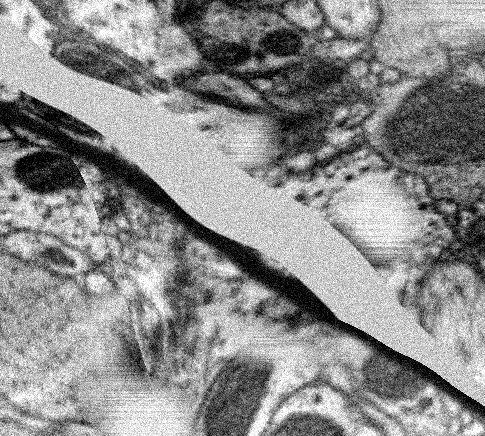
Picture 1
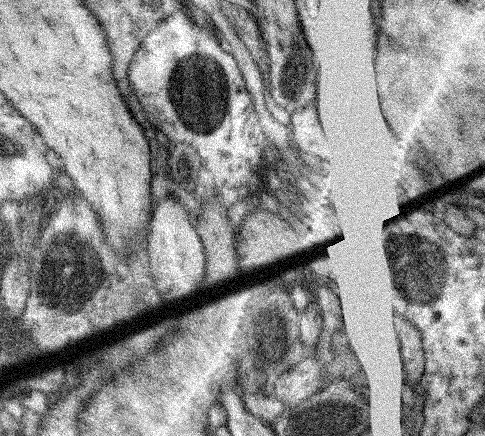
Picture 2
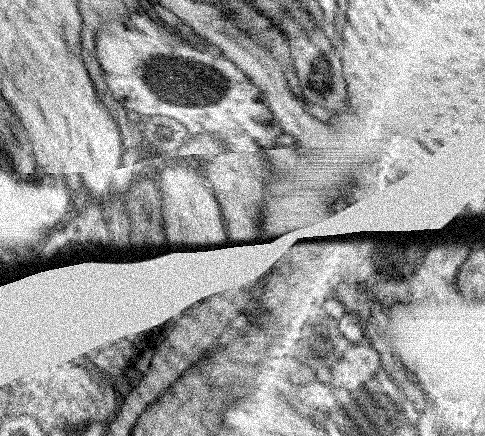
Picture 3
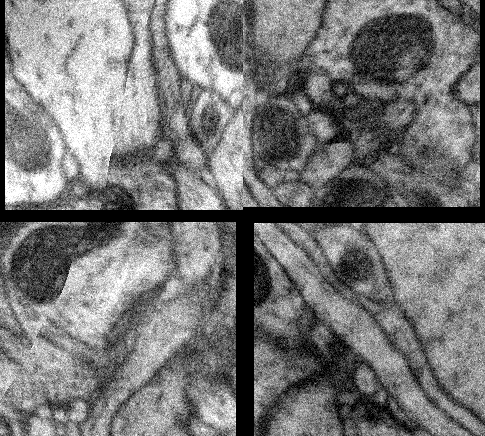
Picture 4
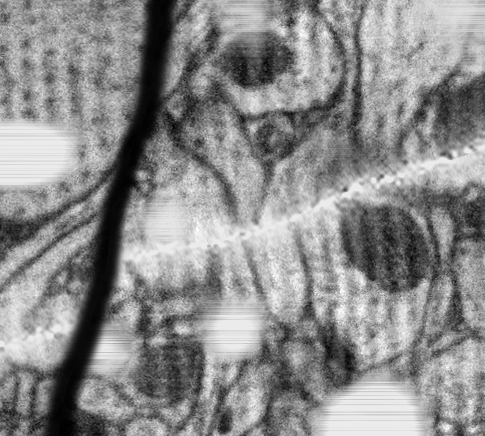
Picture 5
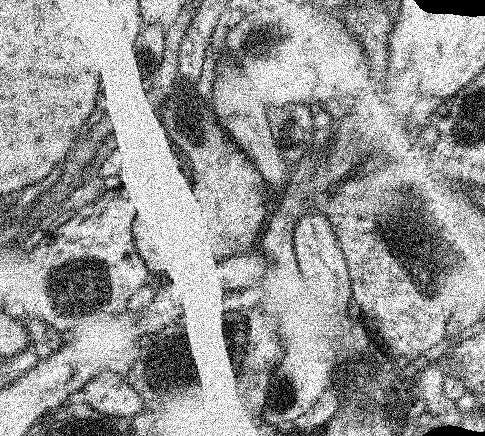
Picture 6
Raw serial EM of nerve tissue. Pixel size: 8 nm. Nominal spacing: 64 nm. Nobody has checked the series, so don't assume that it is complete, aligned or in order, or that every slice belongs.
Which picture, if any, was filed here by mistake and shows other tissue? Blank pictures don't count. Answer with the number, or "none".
1

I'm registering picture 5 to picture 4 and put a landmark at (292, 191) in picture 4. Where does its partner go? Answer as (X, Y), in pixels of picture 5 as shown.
(153, 427)

